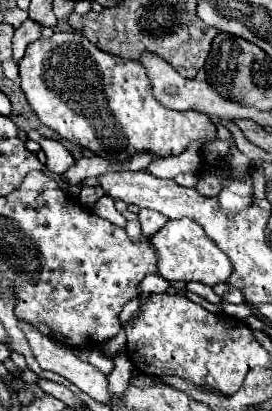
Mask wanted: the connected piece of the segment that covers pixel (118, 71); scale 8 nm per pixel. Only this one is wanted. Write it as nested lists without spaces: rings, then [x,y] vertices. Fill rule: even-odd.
[[[55,32],[47,42],[41,42],[39,38],[37,42],[31,42],[27,46],[25,56],[19,62],[19,78],[21,78],[21,90],[25,92],[33,112],[39,116],[39,120],[47,128],[55,130],[61,138],[73,144],[79,144],[109,162],[125,162],[141,152],[149,154],[153,160],[179,156],[189,148],[191,142],[201,142],[201,148],[199,148],[199,154],[203,154],[201,174],[213,174],[221,180],[221,192],[217,196],[221,210],[241,212],[251,204],[251,196],[253,196],[251,172],[247,176],[237,176],[225,160],[215,158],[203,150],[207,144],[217,140],[217,128],[209,120],[209,116],[201,112],[193,112],[193,110],[173,112],[161,106],[153,98],[145,68],[139,62],[103,52],[79,32]]]

